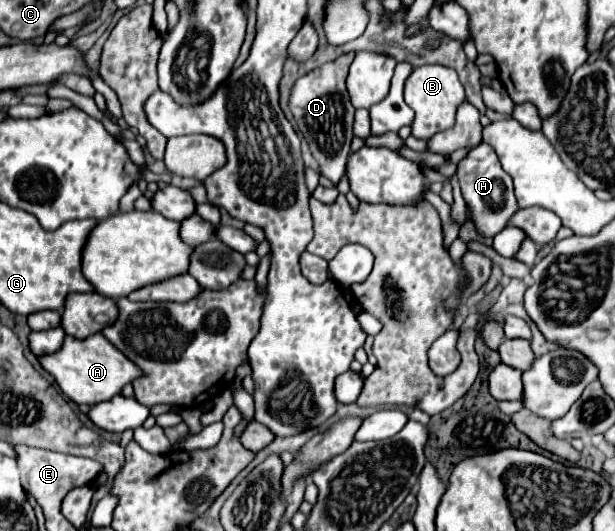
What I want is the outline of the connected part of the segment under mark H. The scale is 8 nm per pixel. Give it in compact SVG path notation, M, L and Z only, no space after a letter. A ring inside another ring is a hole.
M480 143L478 147L468 151L468 155L456 165L456 177L462 187L462 197L472 209L474 225L482 235L494 237L498 231L506 227L508 219L518 211L512 177L504 173L494 149L488 143Z

